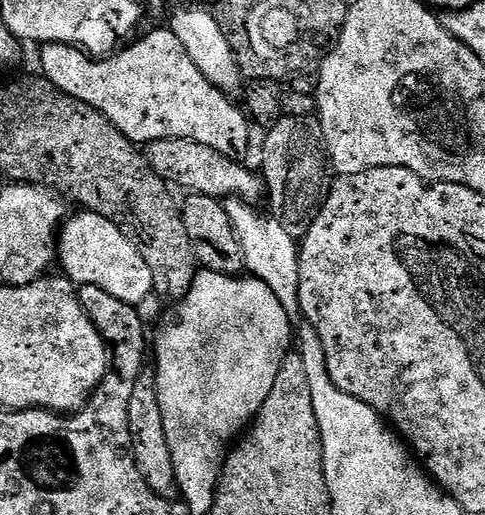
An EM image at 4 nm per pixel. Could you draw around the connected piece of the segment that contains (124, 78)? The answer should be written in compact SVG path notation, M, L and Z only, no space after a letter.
M154 29L147 37L140 38L135 45L129 45L119 48L113 55L95 59L76 45L48 43L40 49L40 73L64 95L72 95L72 99L80 99L80 103L88 103L88 107L100 111L100 115L108 118L128 140L139 146L145 147L151 141L179 137L204 143L212 147L212 151L220 151L220 155L225 157L245 158L242 156L250 149L250 129L252 130L247 114L239 106L238 110L227 94L221 93L215 85L208 83L208 79L204 79L204 75L200 75L200 67L196 67L196 63L188 59L184 43L176 39L171 29Z

